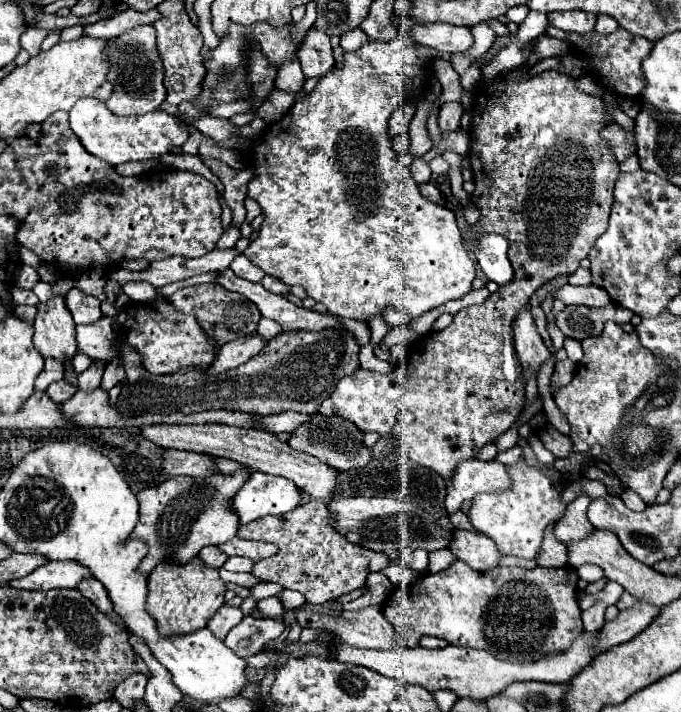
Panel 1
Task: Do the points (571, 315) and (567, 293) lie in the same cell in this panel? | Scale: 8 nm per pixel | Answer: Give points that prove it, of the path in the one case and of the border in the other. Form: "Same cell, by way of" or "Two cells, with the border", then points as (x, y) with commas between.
Two cells, with the border (566, 305), (584, 305), (594, 308), (603, 308), (604, 306), (608, 306), (608, 304), (611, 304), (613, 301)

